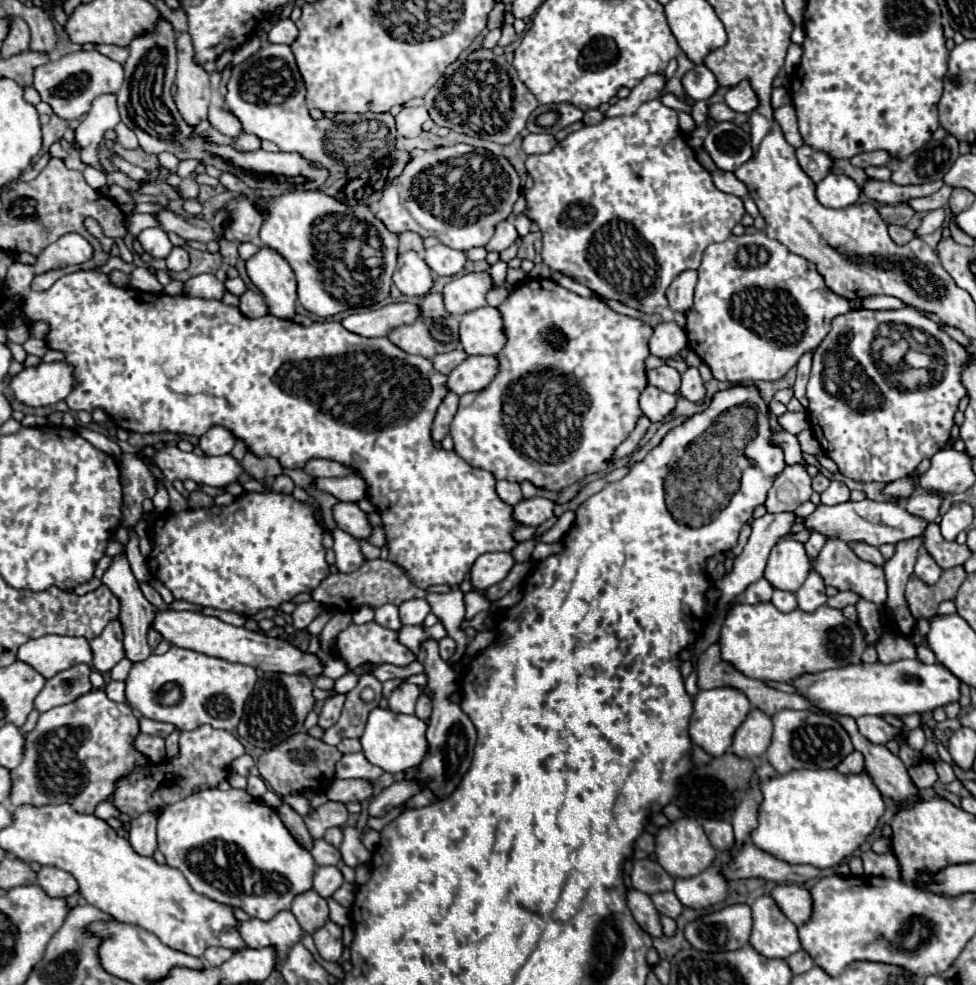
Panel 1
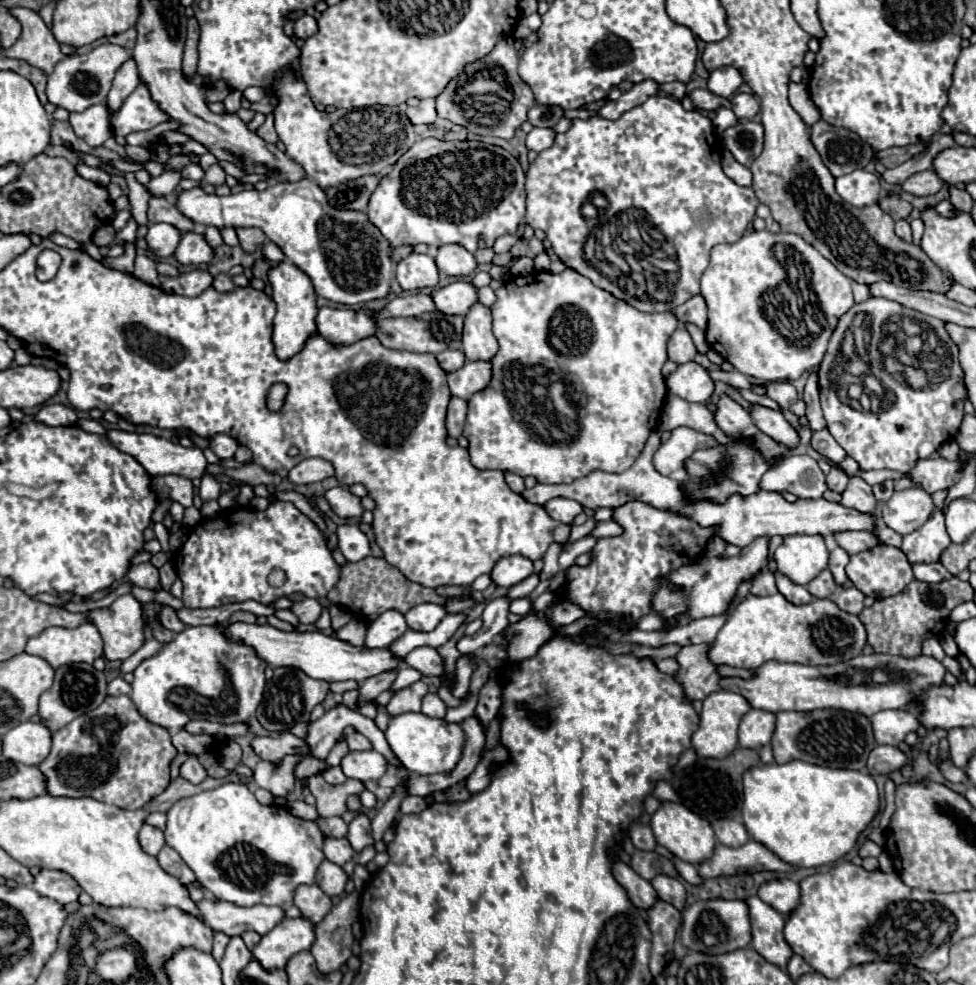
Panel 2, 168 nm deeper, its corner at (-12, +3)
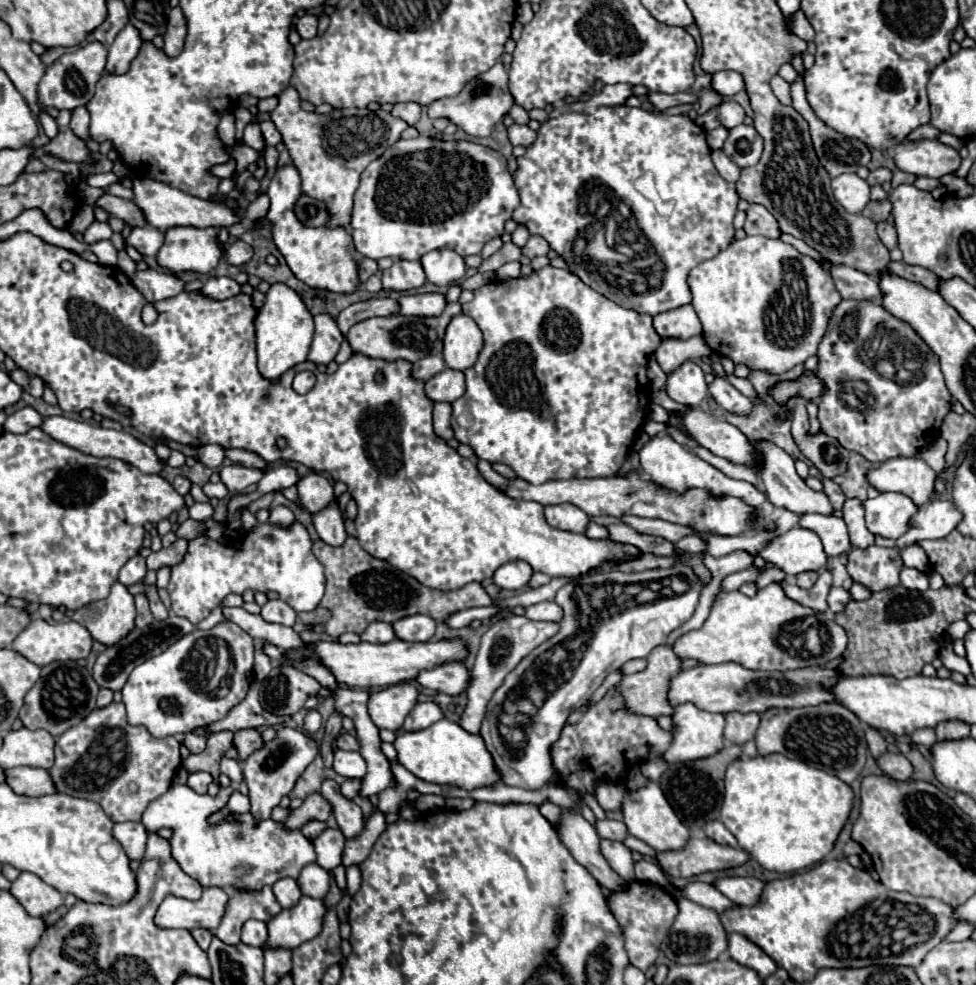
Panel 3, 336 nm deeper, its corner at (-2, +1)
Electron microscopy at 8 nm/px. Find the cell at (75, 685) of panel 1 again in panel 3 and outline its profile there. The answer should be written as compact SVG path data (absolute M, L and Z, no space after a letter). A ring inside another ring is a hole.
M54 661L50 665L42 667L42 675L36 681L36 685L26 693L24 707L20 711L20 719L24 727L28 729L44 729L50 735L58 737L68 727L74 727L88 715L92 709L96 709L96 695L98 685L92 679L90 671L76 661Z

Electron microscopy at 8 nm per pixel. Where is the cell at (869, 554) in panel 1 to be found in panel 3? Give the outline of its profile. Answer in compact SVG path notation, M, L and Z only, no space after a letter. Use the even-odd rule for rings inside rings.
M806 513L800 517L800 527L810 529L820 537L828 557L827 566L836 571L844 571L840 557L852 549L848 527L846 527L844 519L828 517L828 515L820 515L820 513Z

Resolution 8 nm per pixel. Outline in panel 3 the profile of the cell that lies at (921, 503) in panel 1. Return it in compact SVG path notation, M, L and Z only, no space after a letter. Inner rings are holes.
M880 493L864 501L866 527L880 537L898 539L910 529L910 521L918 507L902 493Z

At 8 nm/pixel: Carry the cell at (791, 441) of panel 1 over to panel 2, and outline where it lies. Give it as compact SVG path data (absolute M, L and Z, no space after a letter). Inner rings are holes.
M752 405L750 415L758 429L766 435L770 435L774 441L778 441L784 447L794 447L798 443L798 433L788 425L788 421L782 417L782 413L762 407L762 405Z

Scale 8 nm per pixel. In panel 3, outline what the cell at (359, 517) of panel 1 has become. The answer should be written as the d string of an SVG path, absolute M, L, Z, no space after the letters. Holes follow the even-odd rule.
M310 473L308 477L300 479L300 483L298 483L298 495L300 495L302 505L310 513L318 513L318 511L326 509L330 503L336 501L334 487L328 483L326 477L322 477L318 473Z

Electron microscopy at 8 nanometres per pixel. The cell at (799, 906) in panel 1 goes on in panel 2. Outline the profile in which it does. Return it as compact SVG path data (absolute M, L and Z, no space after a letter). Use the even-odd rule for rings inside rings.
M774 879L758 887L758 897L778 913L790 915L798 905L800 887L790 879Z

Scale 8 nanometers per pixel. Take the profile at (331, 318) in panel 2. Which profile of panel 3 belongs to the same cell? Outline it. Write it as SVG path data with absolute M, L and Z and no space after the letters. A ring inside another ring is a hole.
M326 313L316 315L314 323L316 323L316 331L314 331L314 341L308 359L312 359L316 365L328 365L330 361L334 361L336 353L340 351L344 335L336 319Z

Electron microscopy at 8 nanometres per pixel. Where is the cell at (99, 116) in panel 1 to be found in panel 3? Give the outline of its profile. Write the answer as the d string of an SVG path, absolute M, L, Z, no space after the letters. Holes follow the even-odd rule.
M128 23L120 35L116 35L114 43L108 47L108 61L106 61L106 73L110 75L124 75L130 69L130 63L138 55L142 47L140 35L136 35L136 29Z

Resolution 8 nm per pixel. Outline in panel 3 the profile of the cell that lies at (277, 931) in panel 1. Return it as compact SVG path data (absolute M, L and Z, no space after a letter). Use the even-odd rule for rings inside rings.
M218 887L204 889L198 901L188 901L168 895L156 913L158 927L176 929L208 929L216 931L228 905L228 893Z

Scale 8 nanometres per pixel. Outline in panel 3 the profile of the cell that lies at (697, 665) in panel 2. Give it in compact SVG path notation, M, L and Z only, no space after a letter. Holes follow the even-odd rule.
M660 645L660 647L654 647L652 653L648 655L648 667L644 671L634 675L624 675L624 679L616 687L620 687L630 711L636 711L640 715L650 715L650 717L674 715L674 705L668 701L668 691L670 691L670 681L680 671L682 671L680 657L670 647Z

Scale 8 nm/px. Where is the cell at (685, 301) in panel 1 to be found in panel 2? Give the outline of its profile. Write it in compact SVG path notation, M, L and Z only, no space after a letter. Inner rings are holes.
M702 295L690 297L686 303L676 307L676 313L680 323L694 323L700 329L706 329L706 303Z

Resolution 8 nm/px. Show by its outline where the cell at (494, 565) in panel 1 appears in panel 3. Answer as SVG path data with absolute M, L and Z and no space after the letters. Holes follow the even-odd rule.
M508 561L504 565L500 565L492 579L494 579L494 585L500 587L500 589L512 589L512 591L520 591L526 587L526 583L530 581L532 577L532 567L524 561Z

